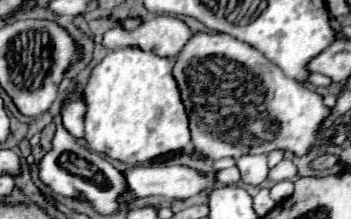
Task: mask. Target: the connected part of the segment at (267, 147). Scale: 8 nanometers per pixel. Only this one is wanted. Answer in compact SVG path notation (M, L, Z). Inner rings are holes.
M194 33L192 39L188 39L188 43L178 51L172 75L186 107L194 149L206 159L238 159L248 153L270 153L274 149L290 151L302 157L320 139L320 123L330 111L316 91L288 79L258 49L224 33Z

